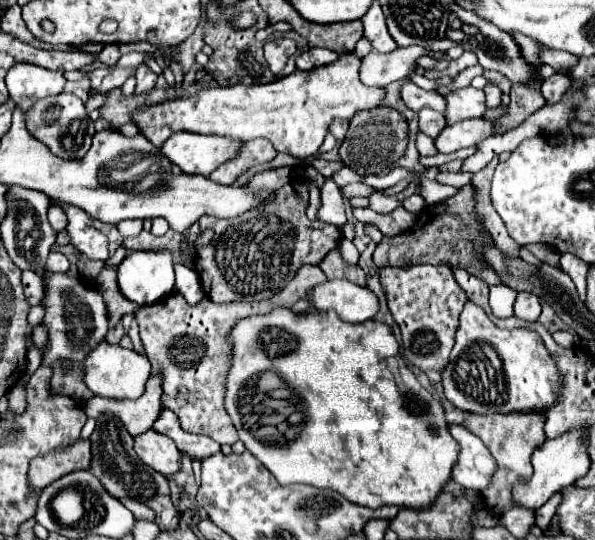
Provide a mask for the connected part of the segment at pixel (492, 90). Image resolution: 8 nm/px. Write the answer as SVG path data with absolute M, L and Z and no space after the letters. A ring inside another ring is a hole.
M486 85L486 87L484 87L484 93L486 93L486 107L488 107L488 109L494 109L494 107L500 105L502 93L498 91L498 87L490 87L490 85Z

